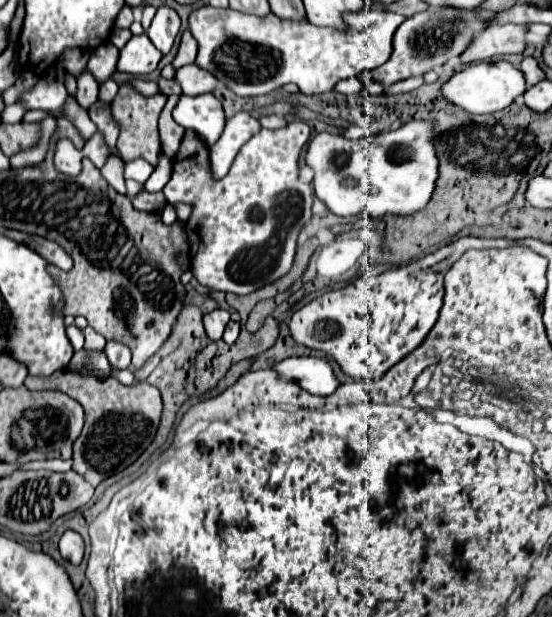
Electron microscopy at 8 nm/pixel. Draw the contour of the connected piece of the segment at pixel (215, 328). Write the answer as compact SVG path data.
M215 309L211 313L205 313L203 315L203 325L205 325L205 331L207 331L209 339L213 339L213 341L221 339L227 321L229 321L229 311L225 311L225 309Z

